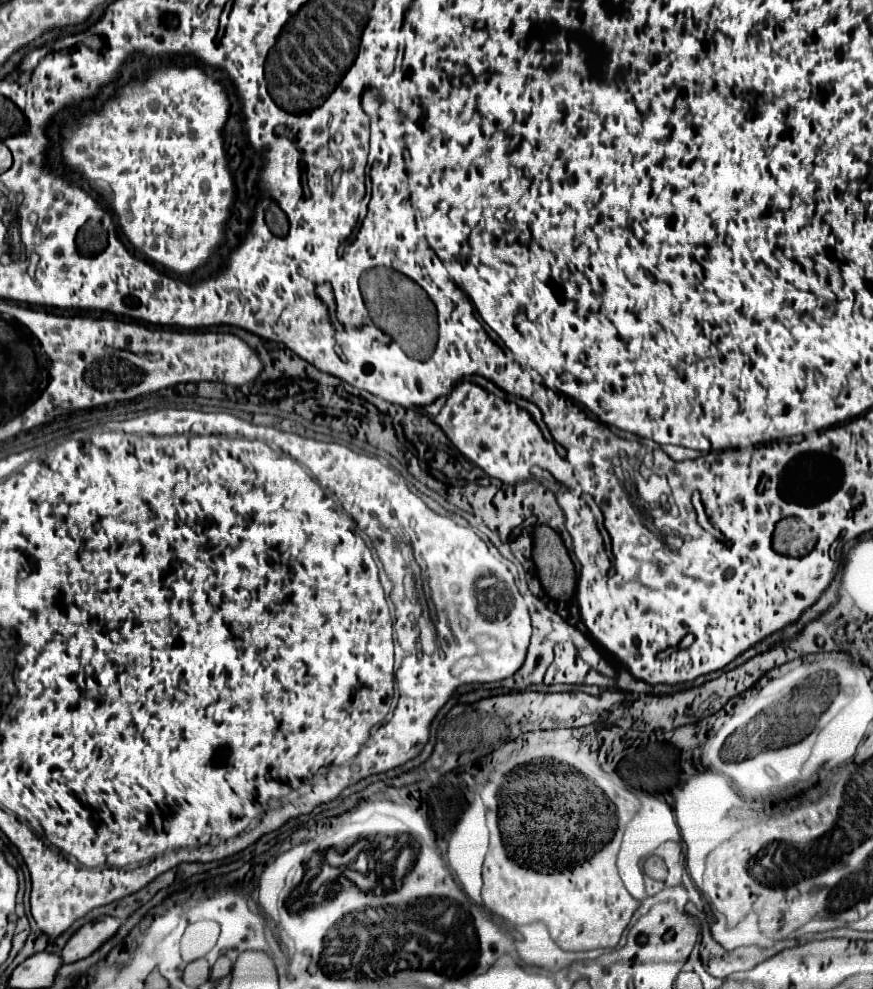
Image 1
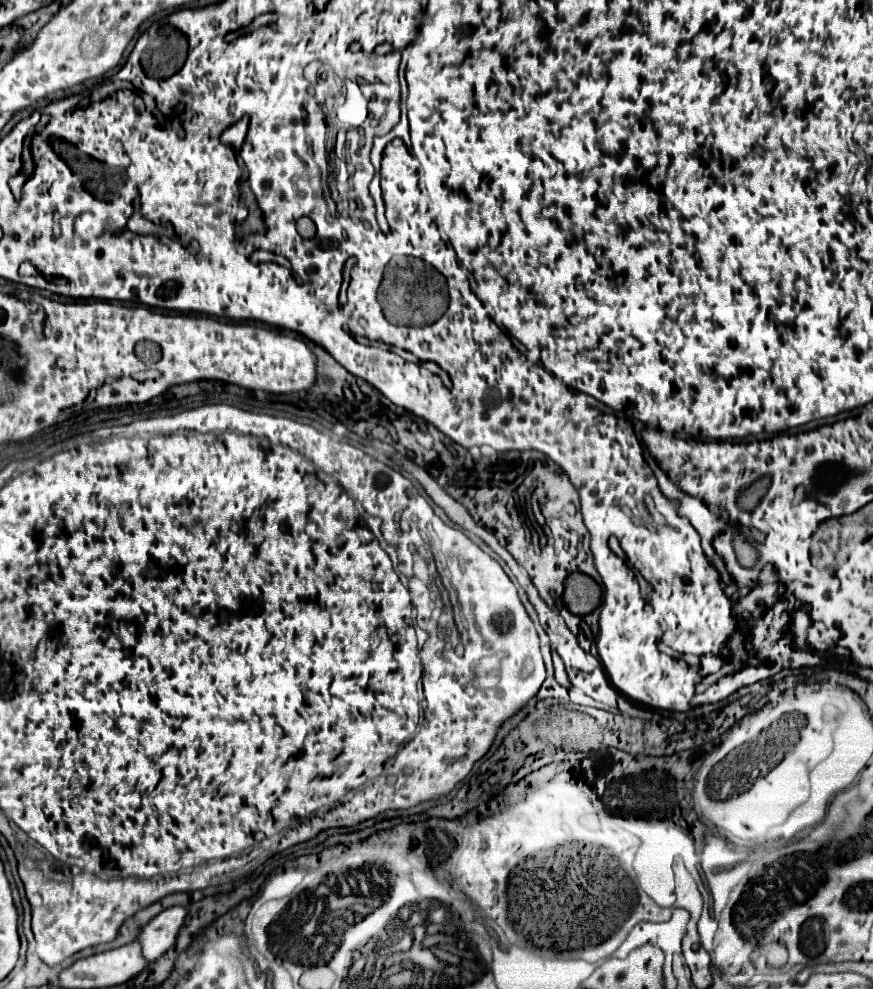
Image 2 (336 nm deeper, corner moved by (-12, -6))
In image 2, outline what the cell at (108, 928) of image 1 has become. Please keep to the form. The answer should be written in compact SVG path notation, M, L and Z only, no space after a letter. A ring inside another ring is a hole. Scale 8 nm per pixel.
M171 906L163 912L159 912L153 920L149 920L139 936L137 944L141 946L141 954L145 960L155 962L163 952L169 950L169 946L175 942L177 932L183 924L187 910L183 906Z

